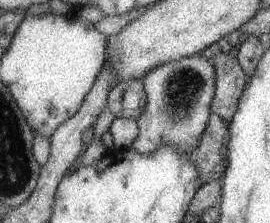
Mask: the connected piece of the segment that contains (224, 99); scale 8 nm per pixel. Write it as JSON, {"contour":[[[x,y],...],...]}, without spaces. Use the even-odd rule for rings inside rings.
{"contour":[[[229,53],[216,54],[210,61],[214,68],[214,95],[210,111],[229,124],[247,76]]]}

